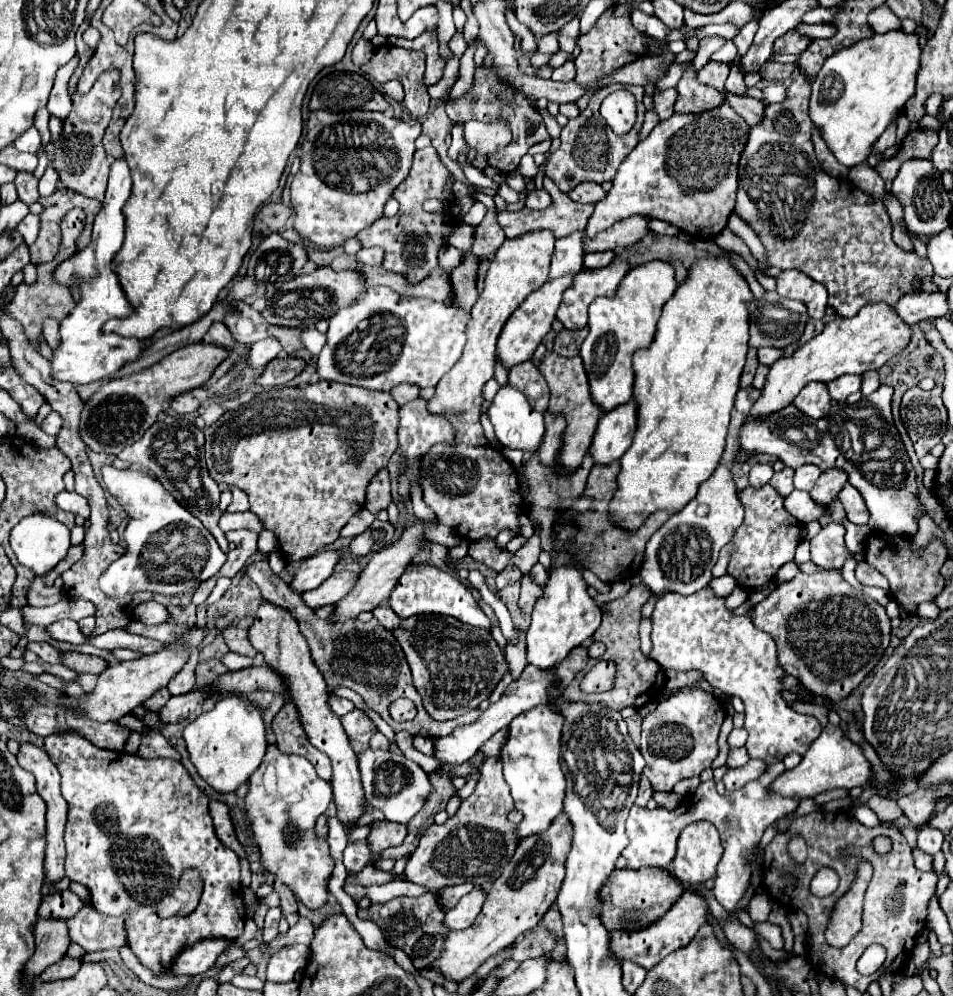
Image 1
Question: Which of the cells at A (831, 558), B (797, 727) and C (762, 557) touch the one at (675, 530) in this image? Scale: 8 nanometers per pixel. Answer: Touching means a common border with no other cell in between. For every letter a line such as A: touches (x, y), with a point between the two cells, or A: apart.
A: apart
B: touches (680, 593)
C: touches (743, 515)

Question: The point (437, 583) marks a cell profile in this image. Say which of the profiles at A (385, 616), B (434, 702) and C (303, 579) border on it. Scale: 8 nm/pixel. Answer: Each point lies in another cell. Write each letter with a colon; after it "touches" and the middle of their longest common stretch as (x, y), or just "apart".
A: touches (394, 611)
B: touches (448, 616)
C: apart

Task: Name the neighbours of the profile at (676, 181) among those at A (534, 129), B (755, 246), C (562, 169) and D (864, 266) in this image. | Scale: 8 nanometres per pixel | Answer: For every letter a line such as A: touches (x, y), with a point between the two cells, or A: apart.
A: apart
B: touches (728, 218)
C: touches (623, 160)
D: touches (737, 168)

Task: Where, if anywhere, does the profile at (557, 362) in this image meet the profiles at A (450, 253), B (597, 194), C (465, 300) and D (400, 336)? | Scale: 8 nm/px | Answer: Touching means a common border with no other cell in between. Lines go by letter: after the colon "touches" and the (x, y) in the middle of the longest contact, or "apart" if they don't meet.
A: apart
B: apart
C: apart
D: apart

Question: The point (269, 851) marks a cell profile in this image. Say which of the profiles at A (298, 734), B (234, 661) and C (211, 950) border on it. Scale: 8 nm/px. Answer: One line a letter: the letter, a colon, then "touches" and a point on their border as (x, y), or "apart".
A: touches (307, 760)
B: apart
C: apart

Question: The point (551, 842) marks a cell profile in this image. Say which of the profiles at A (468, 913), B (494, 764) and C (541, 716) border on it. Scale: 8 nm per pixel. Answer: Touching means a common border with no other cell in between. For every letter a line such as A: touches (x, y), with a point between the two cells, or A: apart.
A: touches (476, 917)
B: touches (506, 863)
C: touches (542, 831)

